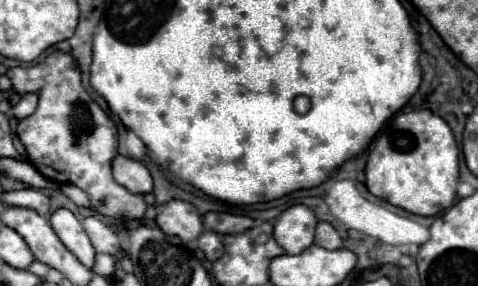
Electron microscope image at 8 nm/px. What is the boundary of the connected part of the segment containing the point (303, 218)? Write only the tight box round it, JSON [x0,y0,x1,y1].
[273,205,317,255]

